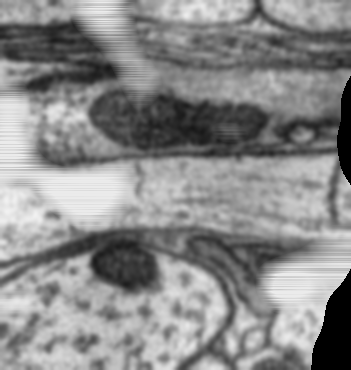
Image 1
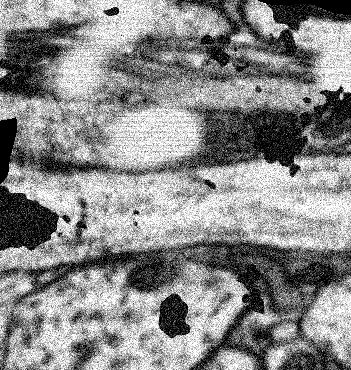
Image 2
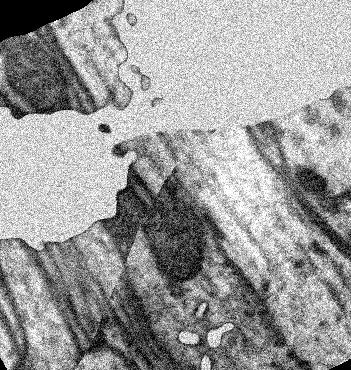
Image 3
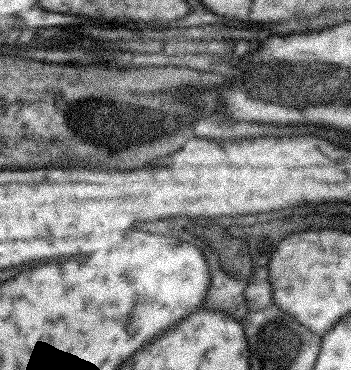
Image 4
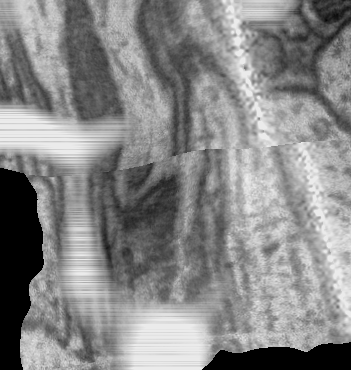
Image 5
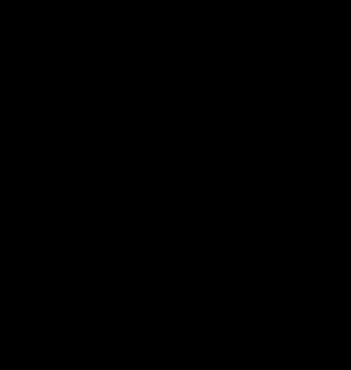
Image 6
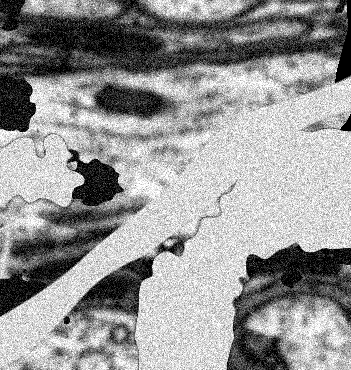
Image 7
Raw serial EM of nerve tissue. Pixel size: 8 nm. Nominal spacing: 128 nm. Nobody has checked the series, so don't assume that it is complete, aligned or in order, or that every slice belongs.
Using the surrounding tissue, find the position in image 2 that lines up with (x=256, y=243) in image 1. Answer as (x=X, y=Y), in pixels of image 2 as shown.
(x=304, y=250)

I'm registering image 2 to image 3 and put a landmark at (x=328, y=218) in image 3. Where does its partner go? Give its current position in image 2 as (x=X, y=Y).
(x=104, y=271)

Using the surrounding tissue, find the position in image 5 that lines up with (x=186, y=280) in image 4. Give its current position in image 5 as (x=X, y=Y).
(x=292, y=97)

